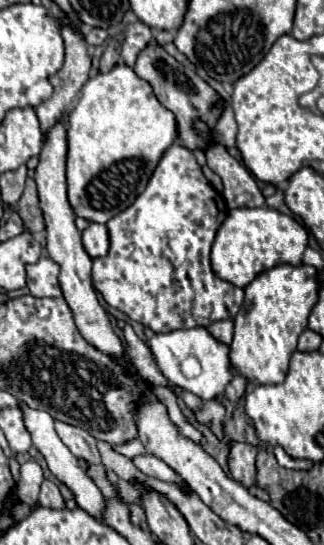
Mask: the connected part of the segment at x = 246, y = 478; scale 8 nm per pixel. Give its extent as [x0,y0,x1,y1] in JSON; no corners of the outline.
[229,442,257,488]

